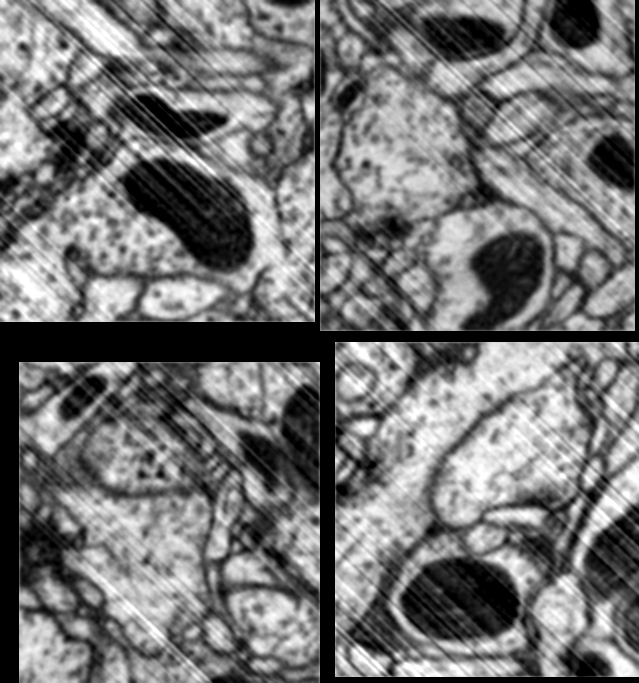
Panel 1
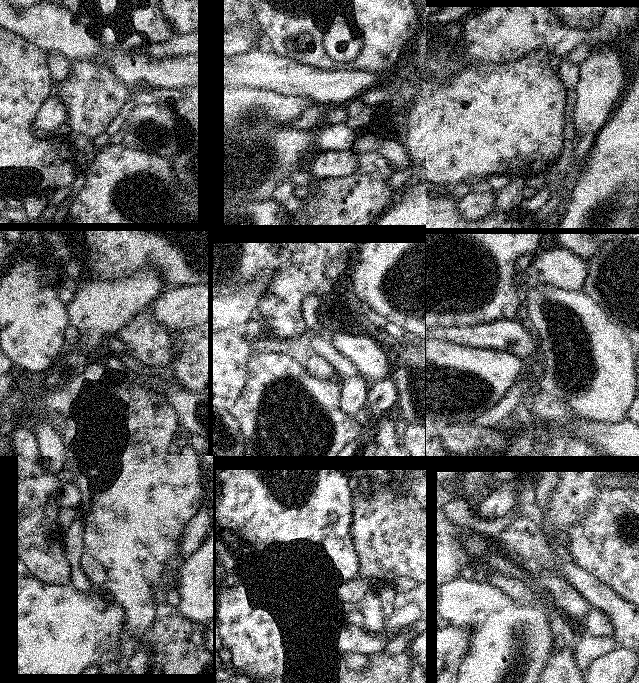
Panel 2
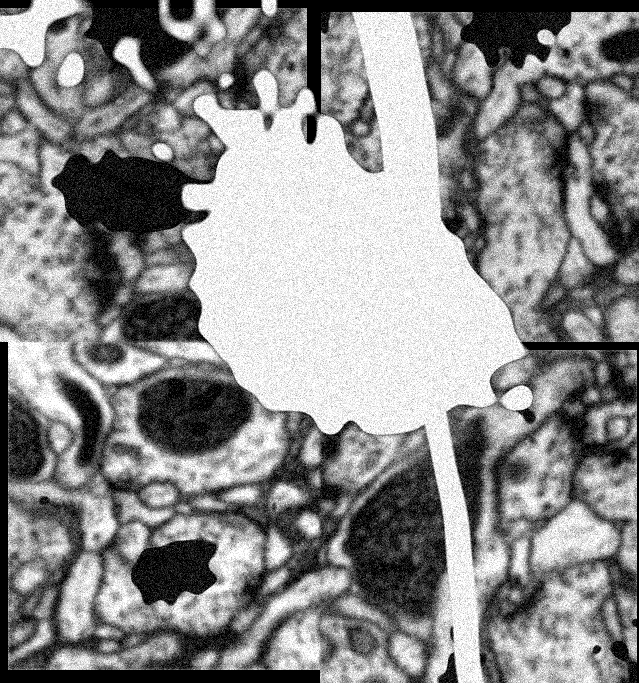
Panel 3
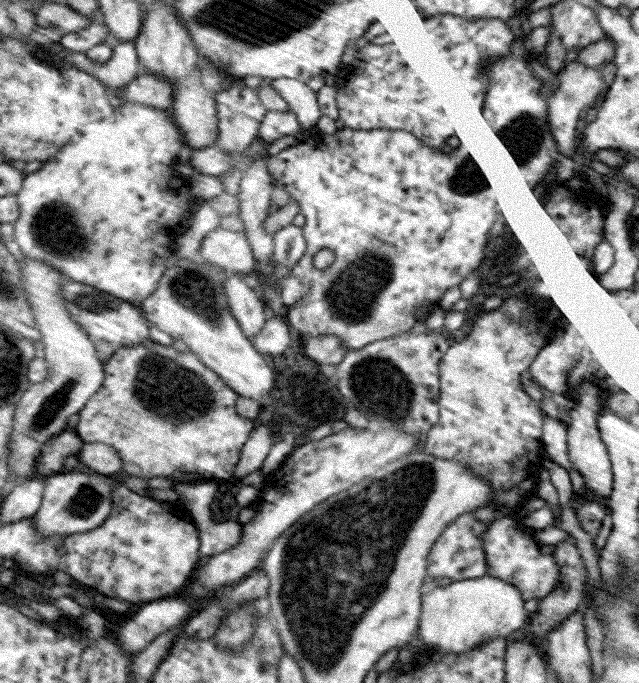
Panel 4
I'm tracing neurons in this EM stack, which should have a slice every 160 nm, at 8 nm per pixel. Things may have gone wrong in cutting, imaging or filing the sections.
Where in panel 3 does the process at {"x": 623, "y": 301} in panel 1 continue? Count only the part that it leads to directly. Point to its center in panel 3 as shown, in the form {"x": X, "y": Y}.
{"x": 10, "y": 57}

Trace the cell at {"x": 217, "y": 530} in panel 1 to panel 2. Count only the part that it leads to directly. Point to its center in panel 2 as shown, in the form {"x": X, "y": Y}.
{"x": 195, "y": 532}

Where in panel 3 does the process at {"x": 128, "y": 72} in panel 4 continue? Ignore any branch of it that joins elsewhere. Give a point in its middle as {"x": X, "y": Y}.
{"x": 22, "y": 146}

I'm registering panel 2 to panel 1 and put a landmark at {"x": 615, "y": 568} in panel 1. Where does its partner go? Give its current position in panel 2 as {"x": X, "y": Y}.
{"x": 599, "y": 238}

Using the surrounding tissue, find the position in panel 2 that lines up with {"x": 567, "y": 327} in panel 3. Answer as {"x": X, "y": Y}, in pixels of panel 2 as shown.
{"x": 83, "y": 344}

